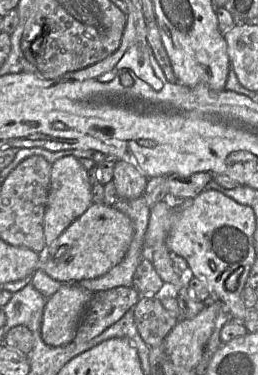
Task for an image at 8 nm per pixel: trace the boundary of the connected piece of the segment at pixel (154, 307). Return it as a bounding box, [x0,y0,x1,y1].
[134,295,178,347]

